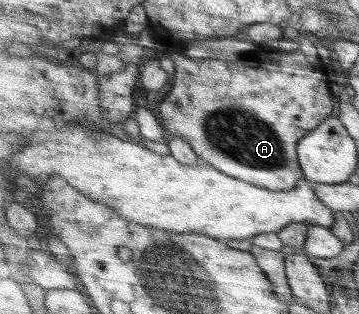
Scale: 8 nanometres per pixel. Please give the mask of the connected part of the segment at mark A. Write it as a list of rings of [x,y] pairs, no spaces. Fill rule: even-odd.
[[[301,36],[298,39],[301,44],[299,50],[277,53],[277,61],[281,61],[281,73],[271,73],[269,69],[255,69],[243,61],[227,61],[225,67],[225,61],[197,61],[178,49],[170,50],[168,54],[175,59],[178,71],[173,88],[159,104],[156,114],[166,136],[172,134],[184,137],[193,145],[192,149],[199,158],[203,157],[217,169],[225,169],[225,173],[253,185],[277,191],[297,188],[299,182],[306,178],[300,163],[298,146],[308,133],[316,130],[335,111],[331,81],[327,79],[327,65],[319,59],[319,51],[311,39]]]

